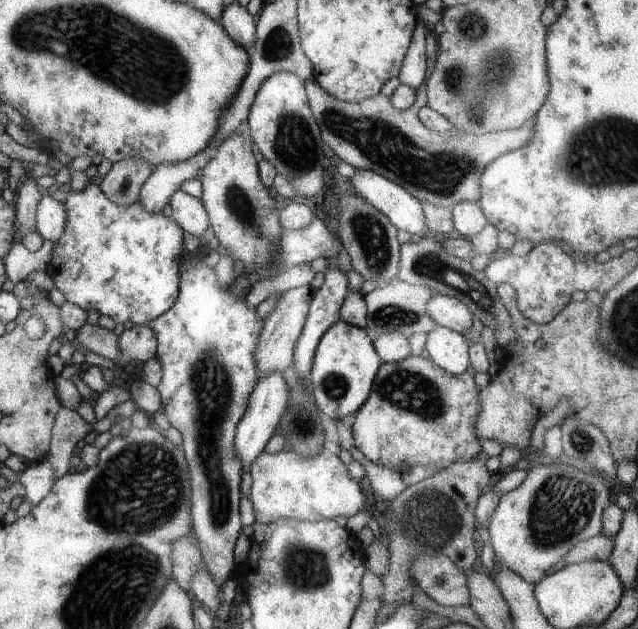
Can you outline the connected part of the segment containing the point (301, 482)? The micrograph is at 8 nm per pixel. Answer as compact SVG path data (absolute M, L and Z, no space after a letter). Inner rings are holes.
M283 450L270 455L260 452L249 466L253 483L249 498L253 503L255 521L275 522L280 518L300 521L320 521L359 514L365 506L365 498L356 478L349 474L340 456L329 451L314 455L300 455Z

